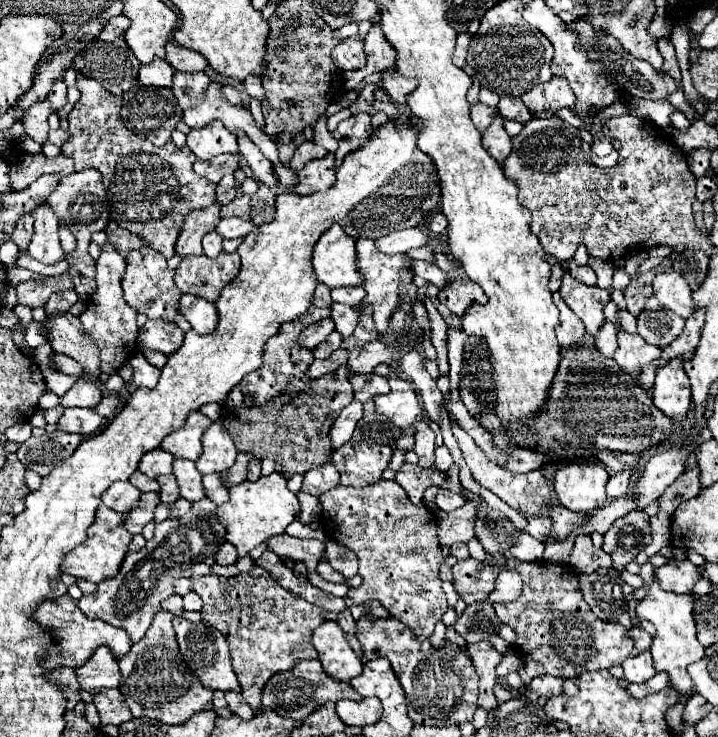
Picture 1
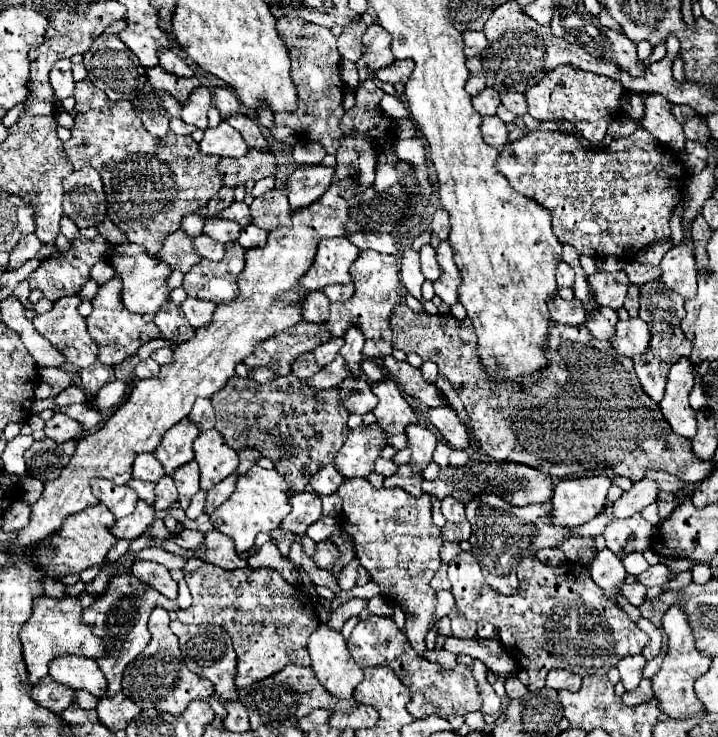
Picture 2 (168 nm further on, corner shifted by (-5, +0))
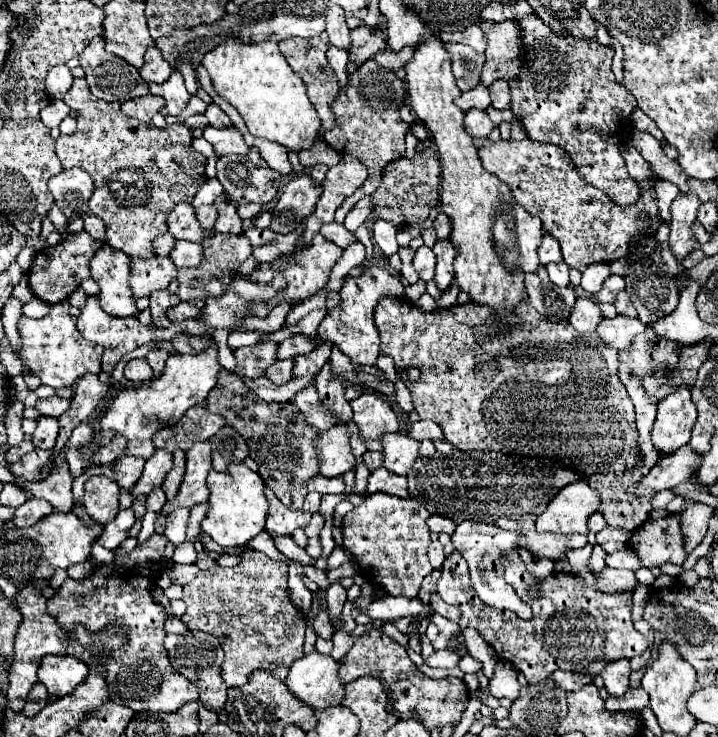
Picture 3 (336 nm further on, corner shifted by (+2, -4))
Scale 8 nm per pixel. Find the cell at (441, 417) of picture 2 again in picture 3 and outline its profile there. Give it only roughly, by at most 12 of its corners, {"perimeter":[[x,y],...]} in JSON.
{"perimeter":[[431,420],[407,428],[415,440],[443,440],[441,428]]}

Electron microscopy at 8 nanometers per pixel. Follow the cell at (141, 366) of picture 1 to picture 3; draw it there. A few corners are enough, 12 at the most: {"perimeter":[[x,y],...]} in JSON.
{"perimeter":[[145,358],[127,362],[125,378],[135,384],[151,382],[153,370]]}

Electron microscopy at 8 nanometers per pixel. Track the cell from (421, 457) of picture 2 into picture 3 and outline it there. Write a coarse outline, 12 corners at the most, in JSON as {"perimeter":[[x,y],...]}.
{"perimeter":[[403,430],[385,434],[383,466],[401,476],[419,456]]}

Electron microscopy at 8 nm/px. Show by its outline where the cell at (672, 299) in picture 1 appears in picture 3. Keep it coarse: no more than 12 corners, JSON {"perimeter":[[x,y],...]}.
{"perimeter":[[679,194],[671,204],[669,244],[679,262],[699,248],[691,226],[699,200]]}

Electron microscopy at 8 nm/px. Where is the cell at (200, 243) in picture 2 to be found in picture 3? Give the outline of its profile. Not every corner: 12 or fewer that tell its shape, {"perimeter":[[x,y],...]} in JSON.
{"perimeter":[[177,240],[169,258],[177,268],[199,266],[201,244]]}

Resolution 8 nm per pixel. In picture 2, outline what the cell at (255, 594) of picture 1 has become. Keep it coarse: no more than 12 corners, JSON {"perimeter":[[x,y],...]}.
{"perimeter":[[272,568],[186,572],[184,624],[222,626],[236,686],[310,666],[318,616]]}

